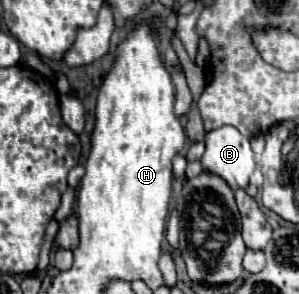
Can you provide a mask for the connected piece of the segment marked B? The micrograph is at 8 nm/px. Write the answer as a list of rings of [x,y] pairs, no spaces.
[[[222,126],[206,132],[204,144],[204,170],[220,176],[232,190],[246,188],[250,174],[256,168],[250,140],[244,138],[234,126]]]

